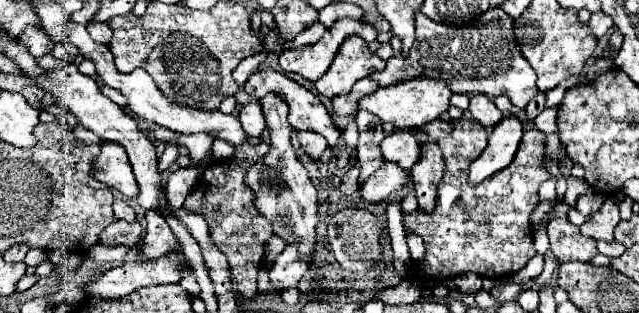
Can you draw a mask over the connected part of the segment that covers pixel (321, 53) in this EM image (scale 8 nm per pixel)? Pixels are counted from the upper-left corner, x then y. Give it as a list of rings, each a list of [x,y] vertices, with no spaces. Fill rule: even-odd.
[[[338,18],[332,24],[332,28],[328,28],[316,44],[284,50],[280,56],[280,68],[288,74],[300,74],[306,80],[316,82],[318,78],[322,78],[326,74],[340,44],[348,36],[360,36],[366,42],[374,42],[378,32],[372,24],[364,22],[362,18],[358,18],[358,20]]]

